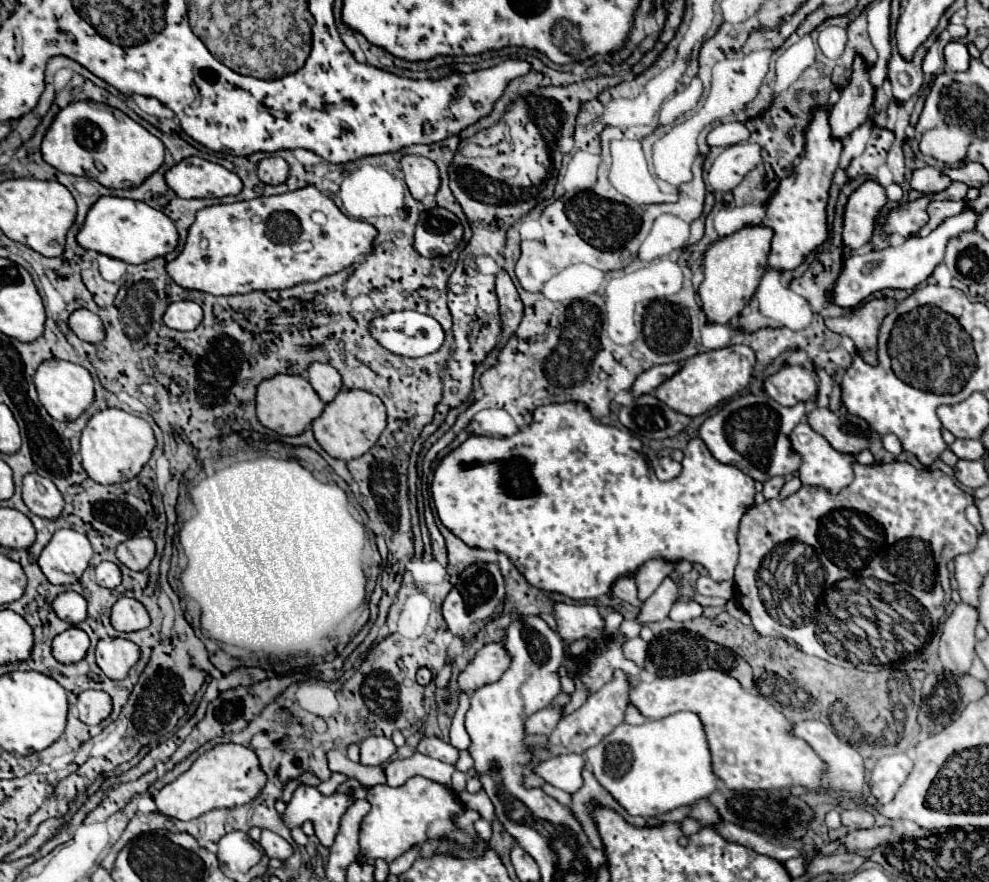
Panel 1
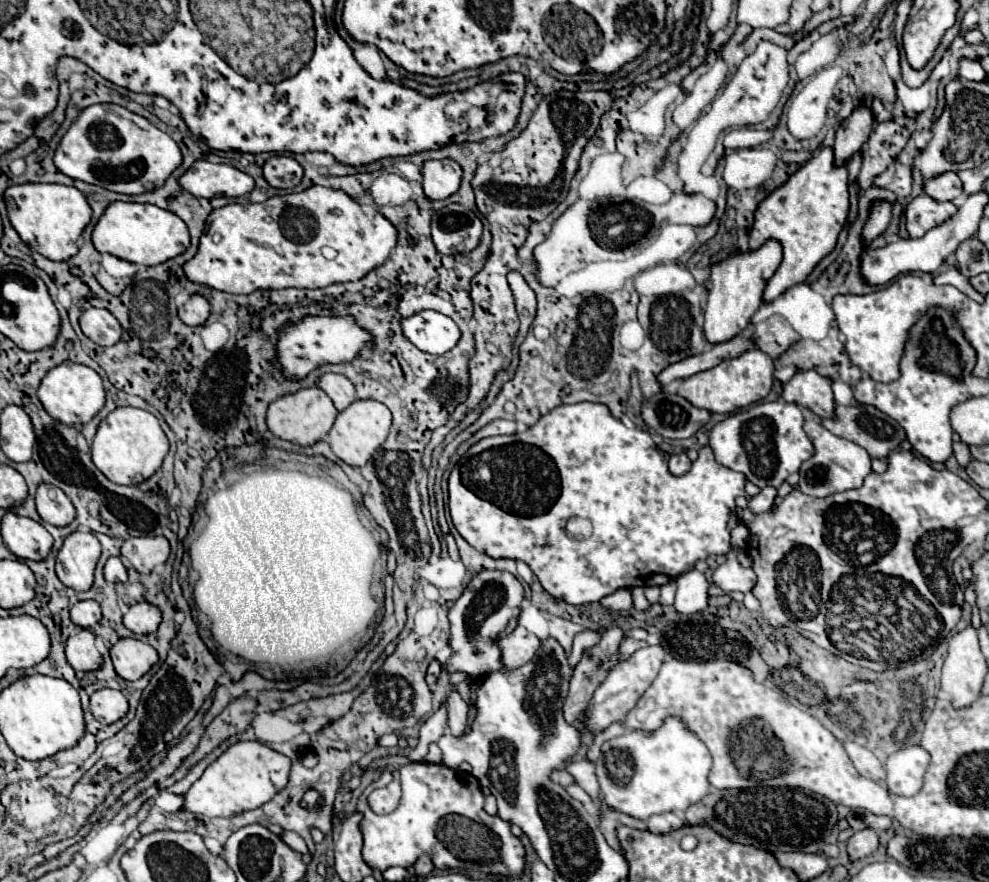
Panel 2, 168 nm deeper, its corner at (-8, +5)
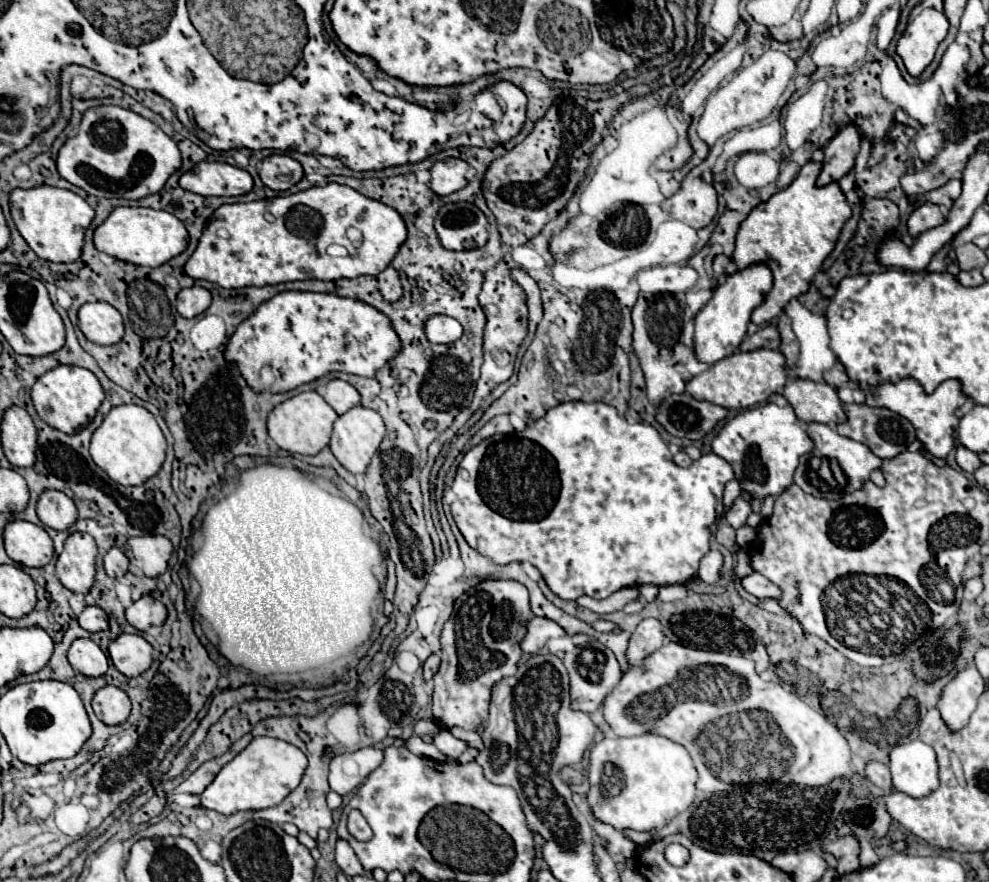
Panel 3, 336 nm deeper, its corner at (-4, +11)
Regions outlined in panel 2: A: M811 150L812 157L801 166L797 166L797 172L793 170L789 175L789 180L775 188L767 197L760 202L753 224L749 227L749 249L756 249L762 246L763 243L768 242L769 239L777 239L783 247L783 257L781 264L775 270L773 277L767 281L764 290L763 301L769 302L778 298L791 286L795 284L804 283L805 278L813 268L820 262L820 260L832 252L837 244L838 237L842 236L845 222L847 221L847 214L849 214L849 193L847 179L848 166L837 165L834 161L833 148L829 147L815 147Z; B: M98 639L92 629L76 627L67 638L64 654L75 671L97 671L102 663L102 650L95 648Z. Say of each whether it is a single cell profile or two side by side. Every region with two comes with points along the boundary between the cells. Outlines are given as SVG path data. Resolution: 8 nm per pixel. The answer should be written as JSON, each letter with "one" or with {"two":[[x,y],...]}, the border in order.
{"A":"one","B":"one"}

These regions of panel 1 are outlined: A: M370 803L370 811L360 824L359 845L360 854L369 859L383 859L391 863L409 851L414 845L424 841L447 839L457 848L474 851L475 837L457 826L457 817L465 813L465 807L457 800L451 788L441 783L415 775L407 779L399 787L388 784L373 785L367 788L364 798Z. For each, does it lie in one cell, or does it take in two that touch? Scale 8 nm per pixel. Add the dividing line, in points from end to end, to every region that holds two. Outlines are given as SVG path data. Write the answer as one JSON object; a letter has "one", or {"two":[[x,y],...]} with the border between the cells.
{"A":"one"}

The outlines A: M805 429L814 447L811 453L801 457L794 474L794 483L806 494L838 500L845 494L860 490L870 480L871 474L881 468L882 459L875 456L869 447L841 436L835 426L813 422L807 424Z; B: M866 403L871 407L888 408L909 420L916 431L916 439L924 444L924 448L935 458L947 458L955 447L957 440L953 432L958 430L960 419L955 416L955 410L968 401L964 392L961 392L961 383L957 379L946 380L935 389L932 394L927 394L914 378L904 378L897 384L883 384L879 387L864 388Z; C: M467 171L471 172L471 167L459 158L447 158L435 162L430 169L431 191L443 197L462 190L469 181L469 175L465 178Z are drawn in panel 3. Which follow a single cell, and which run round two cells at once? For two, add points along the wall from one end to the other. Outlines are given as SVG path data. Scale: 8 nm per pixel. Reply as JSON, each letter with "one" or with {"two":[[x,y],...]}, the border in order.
{"A":"one","B":"one","C":"one"}

